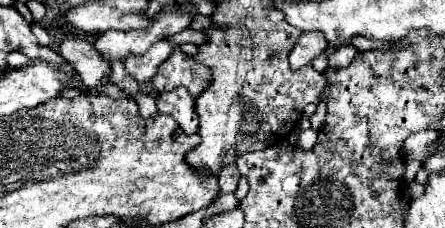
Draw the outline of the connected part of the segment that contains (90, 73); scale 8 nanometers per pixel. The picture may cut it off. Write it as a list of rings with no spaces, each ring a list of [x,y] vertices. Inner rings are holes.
[[[66,38],[60,44],[60,56],[74,66],[86,86],[104,86],[110,82],[112,66],[110,62],[94,48],[94,44],[80,38]]]

